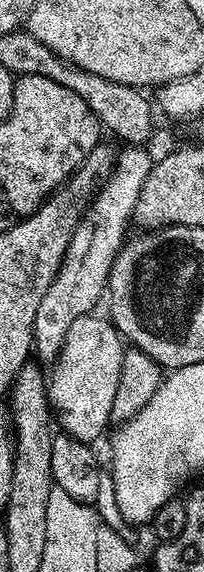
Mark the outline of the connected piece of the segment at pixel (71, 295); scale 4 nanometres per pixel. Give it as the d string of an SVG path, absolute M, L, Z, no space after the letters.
M127 146L124 149L124 152L118 153L111 177L103 183L103 187L95 193L94 200L87 205L83 219L75 227L75 233L69 242L69 248L65 250L57 274L45 298L41 298L41 303L37 305L37 318L33 318L33 352L36 357L40 356L40 361L54 361L63 351L69 326L73 326L77 318L94 313L95 303L101 298L104 299L115 256L125 243L123 227L127 220L129 224L132 219L141 186L145 186L145 178L150 174L153 163L152 157L147 157L142 147Z

